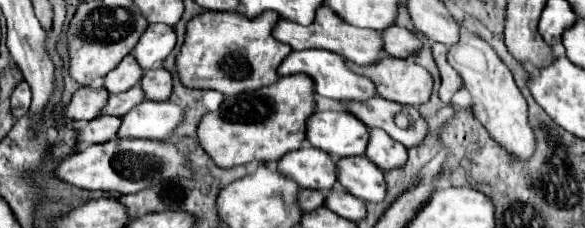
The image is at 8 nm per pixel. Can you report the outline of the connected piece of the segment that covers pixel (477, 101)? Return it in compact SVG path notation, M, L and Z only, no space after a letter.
M460 24L460 40L448 48L448 64L460 74L464 88L472 96L472 110L490 136L512 154L522 156L524 160L530 158L534 152L534 132L528 126L526 100L520 94L508 66L500 60L494 48Z

